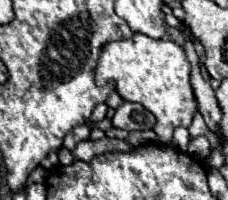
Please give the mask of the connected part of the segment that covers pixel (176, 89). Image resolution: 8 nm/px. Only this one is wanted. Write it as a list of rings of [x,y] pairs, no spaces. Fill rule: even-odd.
[[[134,34],[130,40],[106,44],[94,70],[94,80],[98,86],[114,82],[114,90],[122,100],[138,102],[152,112],[156,116],[154,132],[160,142],[170,142],[174,128],[188,128],[196,112],[196,98],[188,84],[190,64],[186,62],[184,50],[172,40],[154,40],[144,34]]]

